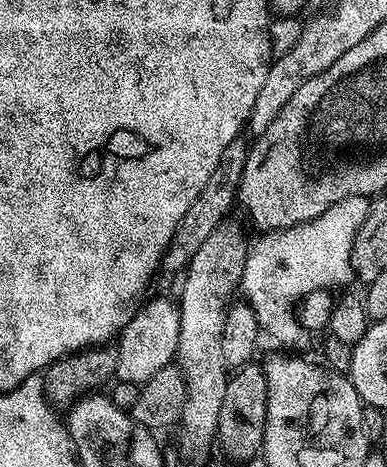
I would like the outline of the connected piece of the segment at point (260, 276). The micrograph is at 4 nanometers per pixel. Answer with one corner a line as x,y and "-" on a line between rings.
312,220
315,225
306,221
293,226
295,237
303,233
303,241
291,241
291,253
287,253
287,241
283,241
283,237
252,244
247,250
241,282
242,296
253,307
260,330
264,334
272,333
281,344
288,345
291,351
303,351
313,341
312,334
299,327
295,310
298,301
309,295
309,291
339,287
339,265
335,265
331,257
323,257
323,249
319,249
319,225
323,225
323,221

